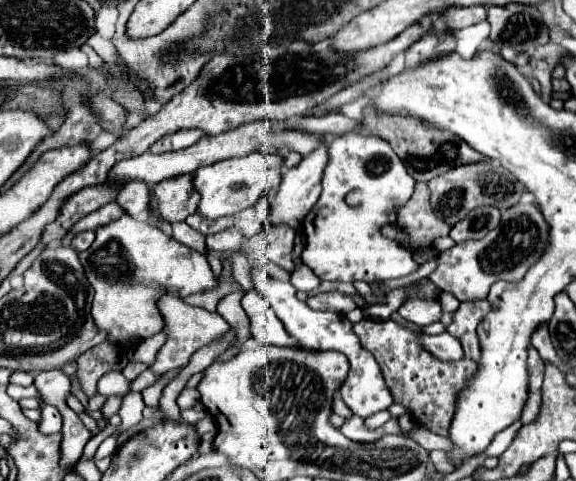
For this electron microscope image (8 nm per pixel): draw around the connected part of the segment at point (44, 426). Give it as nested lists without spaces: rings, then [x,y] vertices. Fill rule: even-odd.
[[[41,406],[41,418],[37,422],[37,428],[43,434],[57,434],[61,432],[61,414],[53,406]]]

